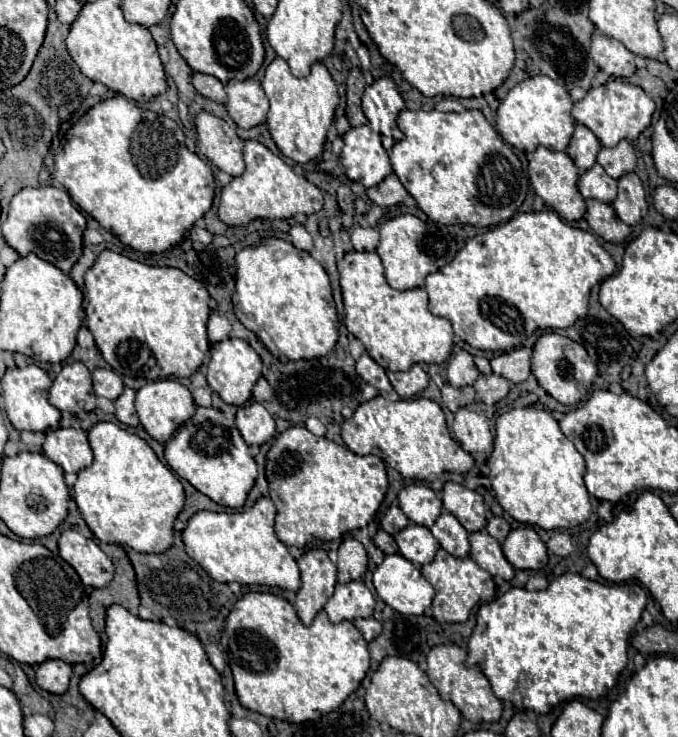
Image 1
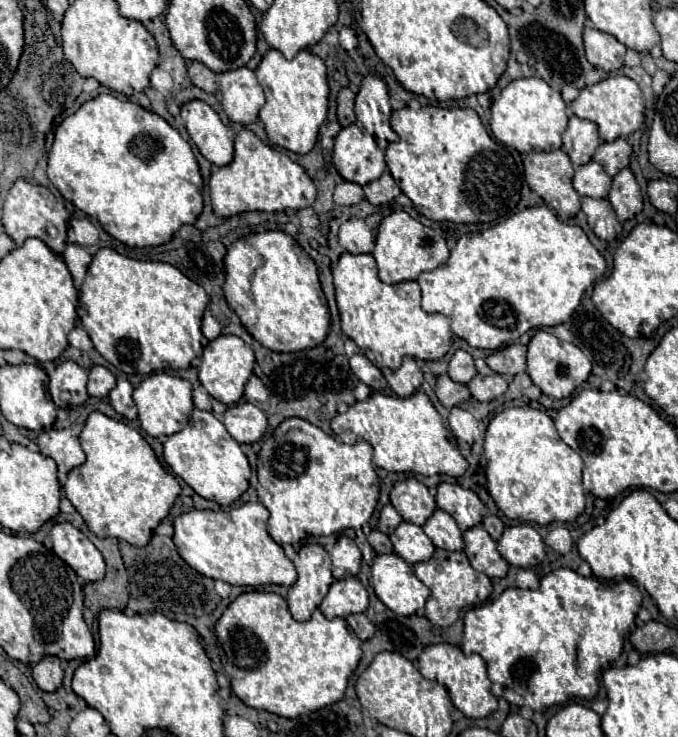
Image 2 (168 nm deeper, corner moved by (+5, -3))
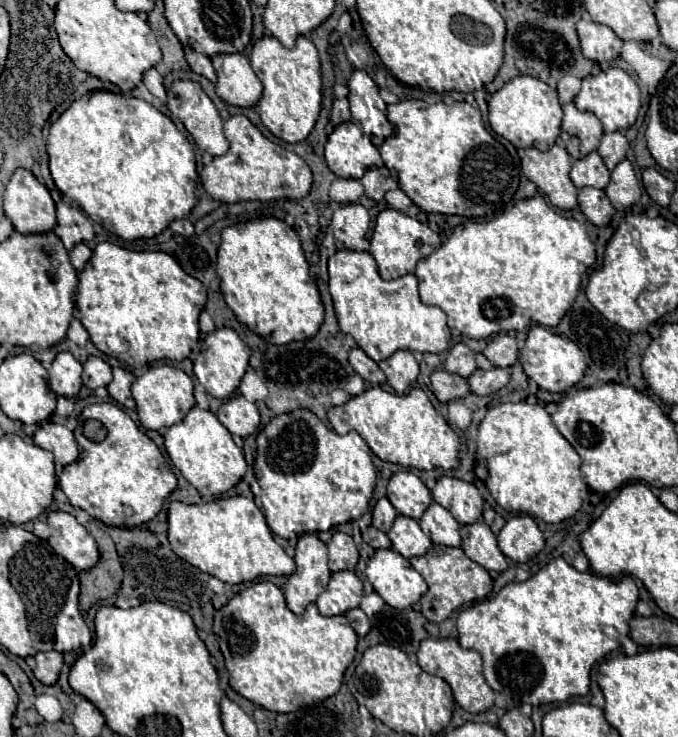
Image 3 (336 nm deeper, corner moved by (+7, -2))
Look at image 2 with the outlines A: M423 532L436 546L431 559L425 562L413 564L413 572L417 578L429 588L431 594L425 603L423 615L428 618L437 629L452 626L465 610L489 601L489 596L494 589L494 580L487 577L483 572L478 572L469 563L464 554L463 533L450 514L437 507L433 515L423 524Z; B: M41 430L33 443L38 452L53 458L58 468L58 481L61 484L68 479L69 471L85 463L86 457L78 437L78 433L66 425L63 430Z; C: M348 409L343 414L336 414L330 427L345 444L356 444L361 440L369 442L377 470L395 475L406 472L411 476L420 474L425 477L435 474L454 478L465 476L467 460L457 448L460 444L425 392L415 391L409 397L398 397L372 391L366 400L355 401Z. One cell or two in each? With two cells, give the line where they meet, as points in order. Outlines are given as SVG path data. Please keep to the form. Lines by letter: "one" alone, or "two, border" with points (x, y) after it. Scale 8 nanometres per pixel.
A: two, border (436, 549), (450, 550), (463, 551)
B: one
C: one

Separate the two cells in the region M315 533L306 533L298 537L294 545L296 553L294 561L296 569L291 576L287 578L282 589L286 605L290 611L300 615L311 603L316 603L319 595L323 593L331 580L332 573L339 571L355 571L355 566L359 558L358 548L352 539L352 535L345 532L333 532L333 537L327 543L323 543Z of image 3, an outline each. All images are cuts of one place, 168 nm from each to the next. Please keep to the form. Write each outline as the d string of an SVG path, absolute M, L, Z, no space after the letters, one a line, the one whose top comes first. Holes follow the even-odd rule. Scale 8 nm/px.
M337 531L333 532L332 536L326 543L329 569L332 573L339 571L354 572L360 558L352 535Z
M315 533L298 537L294 545L296 569L282 589L290 611L300 615L311 603L316 603L331 580L328 549Z

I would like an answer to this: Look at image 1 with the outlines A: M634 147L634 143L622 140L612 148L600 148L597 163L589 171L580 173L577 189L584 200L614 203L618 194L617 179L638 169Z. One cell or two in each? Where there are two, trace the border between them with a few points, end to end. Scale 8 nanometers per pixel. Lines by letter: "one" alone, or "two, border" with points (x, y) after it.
A: two, border (597, 161), (603, 170), (616, 180)

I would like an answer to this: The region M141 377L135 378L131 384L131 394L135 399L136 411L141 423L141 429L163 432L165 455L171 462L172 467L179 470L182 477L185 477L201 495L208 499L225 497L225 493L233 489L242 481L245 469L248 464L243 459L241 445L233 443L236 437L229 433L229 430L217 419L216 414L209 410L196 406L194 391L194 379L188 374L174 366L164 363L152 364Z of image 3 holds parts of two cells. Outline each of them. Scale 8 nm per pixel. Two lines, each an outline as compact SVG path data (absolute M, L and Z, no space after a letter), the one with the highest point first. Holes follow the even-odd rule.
M164 363L152 364L141 377L131 384L131 394L135 399L136 411L141 429L163 432L179 423L196 406L194 379L174 366Z
M194 406L183 420L163 431L163 435L165 455L172 467L205 498L225 497L227 491L242 481L245 469L248 469L241 445L233 443L236 437L209 410Z

